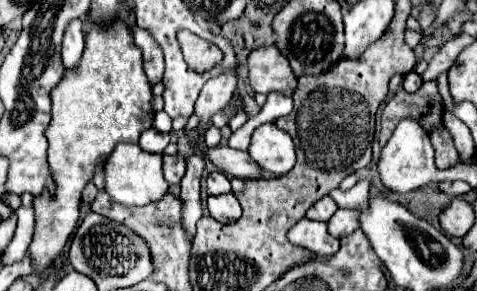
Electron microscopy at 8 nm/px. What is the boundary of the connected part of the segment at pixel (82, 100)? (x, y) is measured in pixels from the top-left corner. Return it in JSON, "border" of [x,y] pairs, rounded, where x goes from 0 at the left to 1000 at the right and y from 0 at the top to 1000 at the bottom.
{"border":[[[241,76],[233,96],[195,96],[178,131],[178,179],[166,234],[136,247],[132,275],[107,316],[111,405],[94,467],[103,481],[103,570],[119,653],[111,674],[90,660],[69,694],[73,804],[61,845],[61,887],[78,942],[107,914],[157,797],[170,660],[195,612],[199,570],[216,557],[245,495],[287,495],[296,454],[317,433],[317,330],[296,172],[279,151],[266,89]]]}

